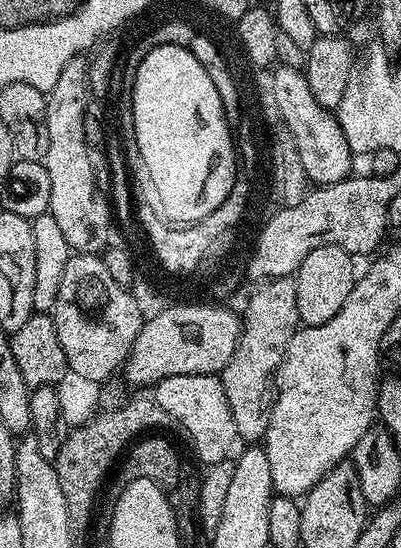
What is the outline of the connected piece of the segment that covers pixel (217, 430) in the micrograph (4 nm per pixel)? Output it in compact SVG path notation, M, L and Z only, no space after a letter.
M206 373L167 377L154 386L153 398L168 412L172 422L180 421L183 424L204 466L226 461L236 452L235 443L240 440L237 424L229 407L229 399L226 398L225 387L218 376Z

